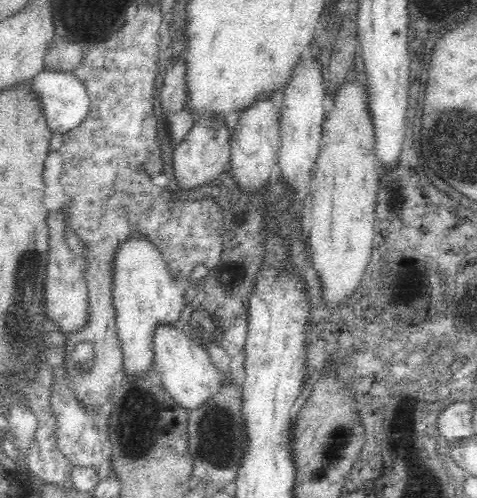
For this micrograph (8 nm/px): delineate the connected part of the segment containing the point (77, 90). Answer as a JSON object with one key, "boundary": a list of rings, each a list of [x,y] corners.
{"boundary":[[[45,69],[40,71],[31,82],[32,87],[42,97],[43,112],[46,115],[46,122],[50,131],[65,135],[69,130],[84,122],[84,118],[90,112],[90,95],[88,95],[86,85],[78,80],[74,73]]]}

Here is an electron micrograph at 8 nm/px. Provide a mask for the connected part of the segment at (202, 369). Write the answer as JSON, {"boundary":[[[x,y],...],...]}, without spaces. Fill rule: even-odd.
{"boundary":[[[160,327],[156,330],[154,369],[161,376],[161,385],[169,396],[187,411],[195,411],[207,404],[208,400],[220,394],[222,386],[218,367],[210,355],[193,339],[190,331],[176,327]]]}

